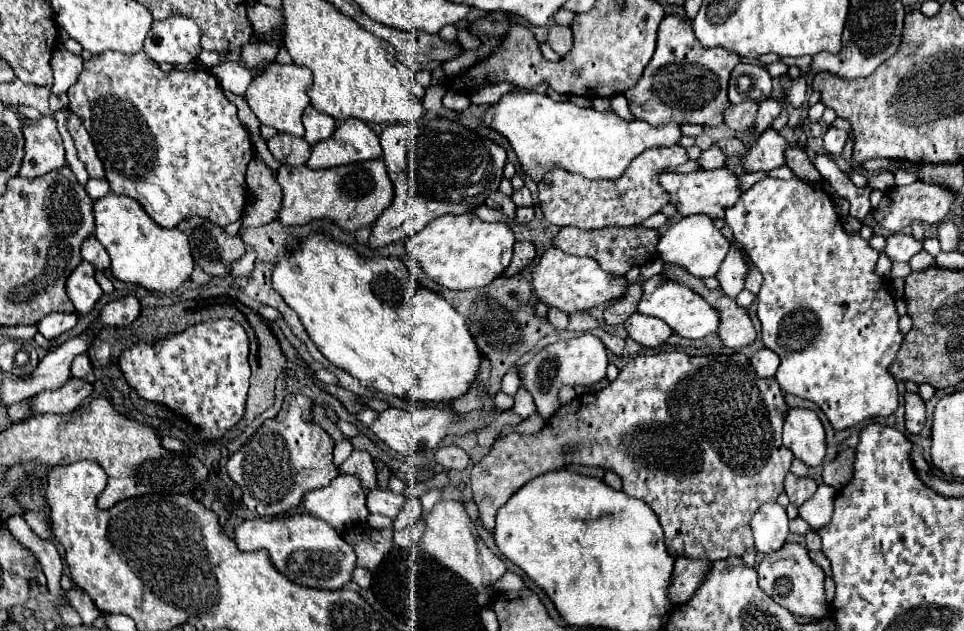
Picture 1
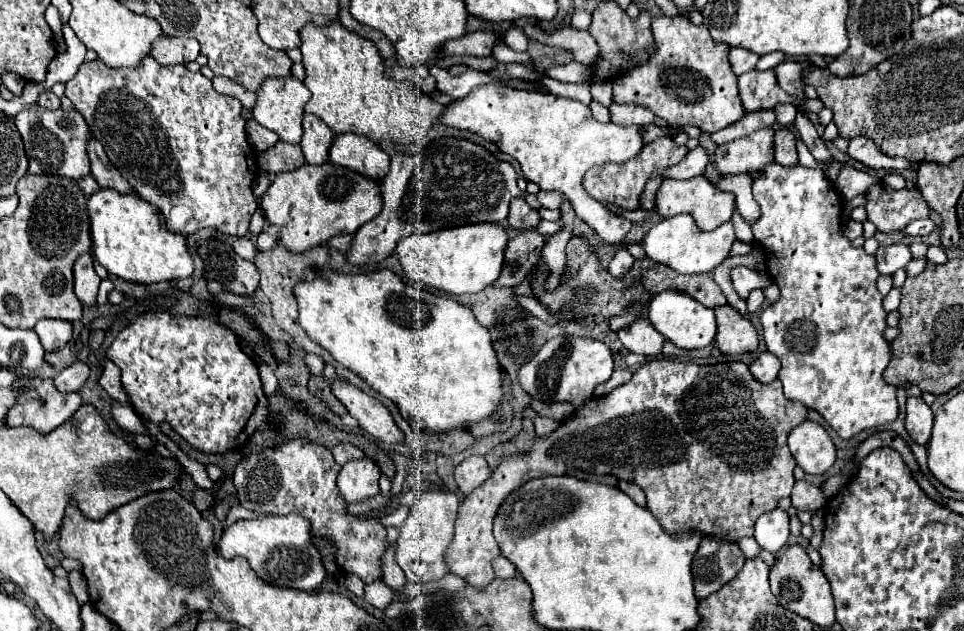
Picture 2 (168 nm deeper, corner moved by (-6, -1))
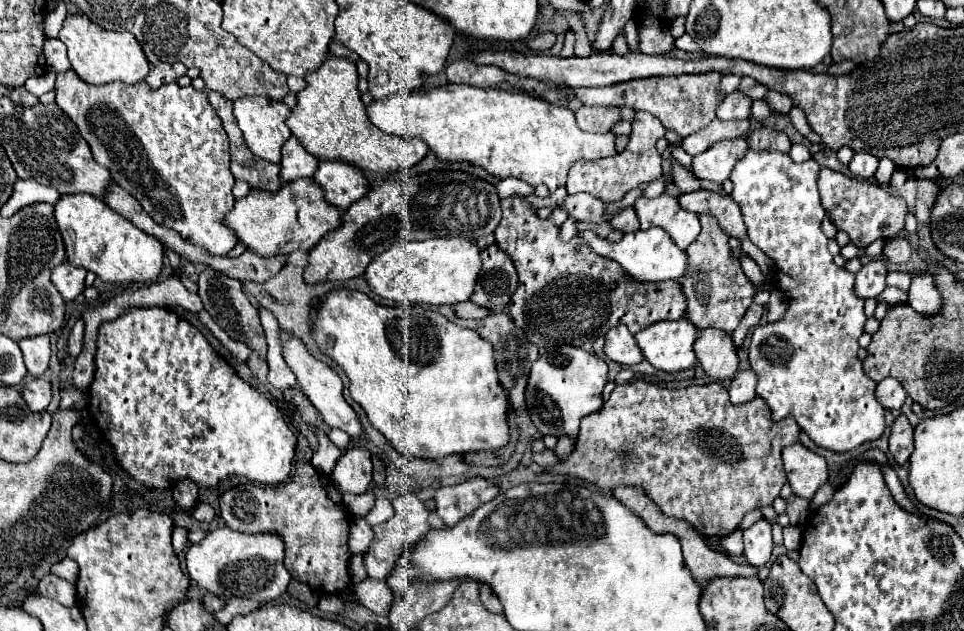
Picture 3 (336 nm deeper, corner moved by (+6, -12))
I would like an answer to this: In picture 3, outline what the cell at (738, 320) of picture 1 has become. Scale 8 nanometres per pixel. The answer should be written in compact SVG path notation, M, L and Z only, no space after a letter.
M702 329L698 333L698 341L694 343L694 353L704 373L714 381L732 379L738 371L738 351L732 337L724 331Z

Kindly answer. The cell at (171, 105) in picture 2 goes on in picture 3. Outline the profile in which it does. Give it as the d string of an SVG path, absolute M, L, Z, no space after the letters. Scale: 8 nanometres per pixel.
M68 69L56 77L56 103L78 125L82 137L90 143L94 159L110 169L114 181L134 195L156 223L178 231L184 239L208 249L212 255L228 255L236 247L236 235L222 225L222 217L234 205L228 135L222 129L220 117L216 117L216 111L206 101L206 91L196 91L190 85L178 87L178 83L152 91L146 81L136 85L120 81L90 85Z

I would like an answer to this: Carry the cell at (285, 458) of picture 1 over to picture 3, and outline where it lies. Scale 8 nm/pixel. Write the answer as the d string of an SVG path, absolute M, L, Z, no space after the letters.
M294 463L288 481L282 485L262 487L246 483L222 493L220 515L234 531L280 535L286 543L284 565L292 579L304 581L320 593L336 593L350 585L348 561L352 555L346 547L350 513L338 489L332 489L330 481L310 463Z

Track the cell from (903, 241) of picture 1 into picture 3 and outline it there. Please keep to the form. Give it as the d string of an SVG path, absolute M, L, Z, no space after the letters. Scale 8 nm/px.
M872 259L856 273L854 295L860 299L876 299L886 287L888 267L882 259Z

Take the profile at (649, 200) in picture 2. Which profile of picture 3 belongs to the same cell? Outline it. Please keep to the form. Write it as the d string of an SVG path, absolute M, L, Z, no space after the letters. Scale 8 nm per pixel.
M632 207L624 209L622 213L614 215L610 225L616 229L616 231L622 231L622 233L630 233L630 231L638 231L640 229L640 223L638 223L638 217L634 213Z

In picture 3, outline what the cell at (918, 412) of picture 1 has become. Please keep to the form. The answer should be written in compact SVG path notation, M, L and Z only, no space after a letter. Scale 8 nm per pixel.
M904 415L896 417L892 425L892 435L890 435L890 453L896 459L898 465L904 465L914 451L914 441L912 441L912 425Z

